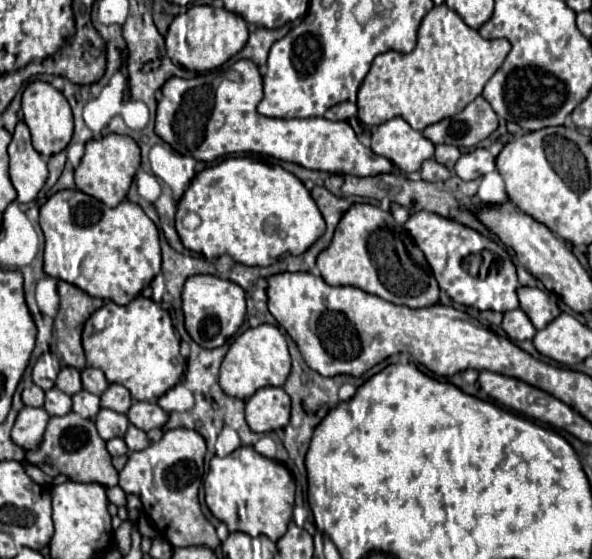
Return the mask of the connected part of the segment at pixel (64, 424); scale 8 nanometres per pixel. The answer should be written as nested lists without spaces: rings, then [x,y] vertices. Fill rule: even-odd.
[[[75,412],[65,416],[53,416],[45,428],[43,440],[37,450],[25,450],[25,460],[41,468],[47,476],[69,476],[73,482],[99,482],[103,486],[117,486],[117,470],[111,464],[111,456],[105,448],[105,440],[95,430],[93,420],[81,418]]]

